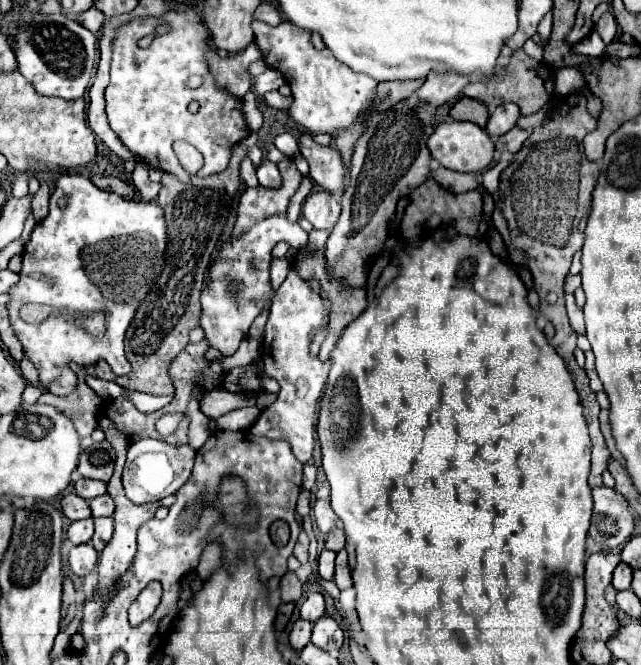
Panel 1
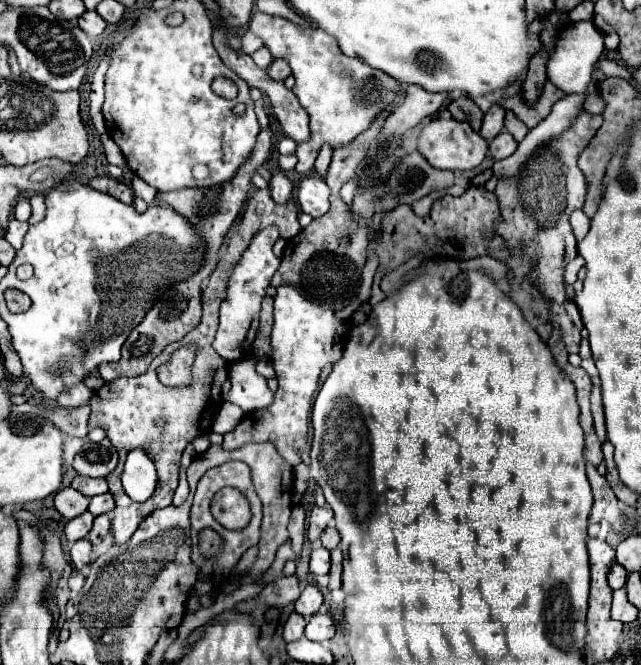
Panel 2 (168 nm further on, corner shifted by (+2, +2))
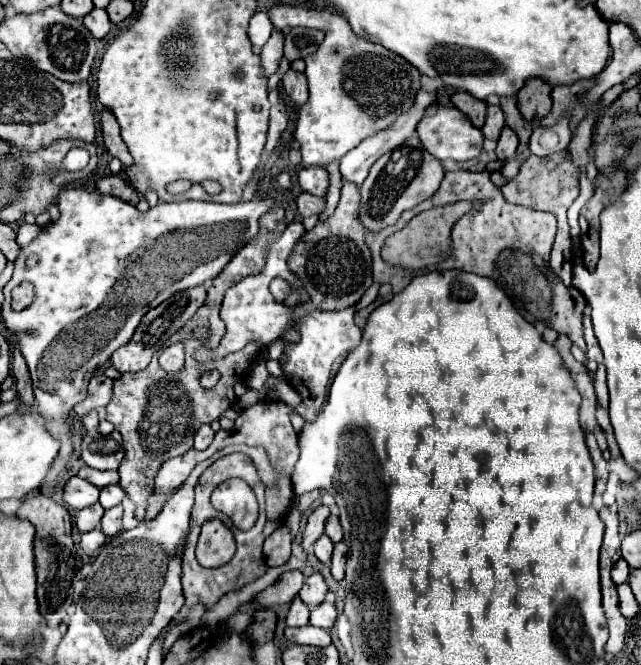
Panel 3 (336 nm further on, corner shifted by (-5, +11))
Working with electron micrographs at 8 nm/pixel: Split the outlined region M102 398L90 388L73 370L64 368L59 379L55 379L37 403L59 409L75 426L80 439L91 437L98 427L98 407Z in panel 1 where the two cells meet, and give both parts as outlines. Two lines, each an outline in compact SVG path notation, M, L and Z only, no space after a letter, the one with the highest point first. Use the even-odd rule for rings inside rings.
M64 368L59 379L55 379L45 390L54 396L69 396L74 393L78 386L79 376L73 370Z
M79 377L78 386L71 395L65 397L54 396L54 394L44 390L37 403L59 409L59 412L73 422L75 431L82 439L91 437L91 432L98 427L97 415L101 401L102 398L84 382L82 377Z

